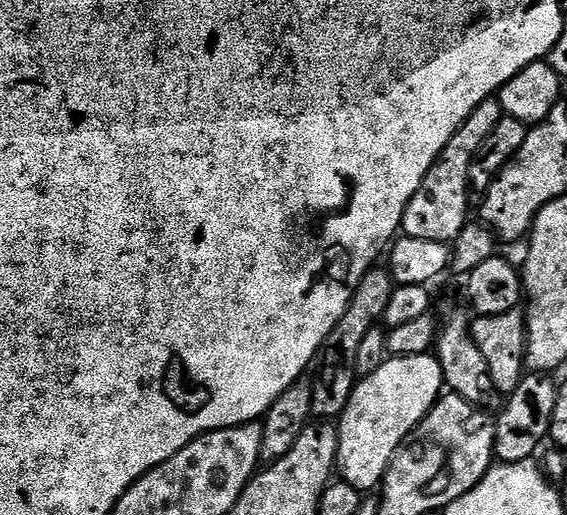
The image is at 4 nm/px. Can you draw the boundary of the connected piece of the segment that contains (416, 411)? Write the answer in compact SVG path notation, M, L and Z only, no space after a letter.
M434 355L425 356L391 356L377 370L373 370L373 374L362 377L356 383L353 394L349 398L349 402L345 406L342 416L338 417L337 427L339 429L339 459L337 461L337 472L343 481L349 486L353 486L364 494L370 493L370 488L378 489L383 482L383 475L387 473L387 468L391 464L391 460L395 457L395 452L403 445L404 440L411 435L411 431L423 421L424 418L431 413L431 407L435 405L441 393L444 391L443 371L439 365L438 359Z

